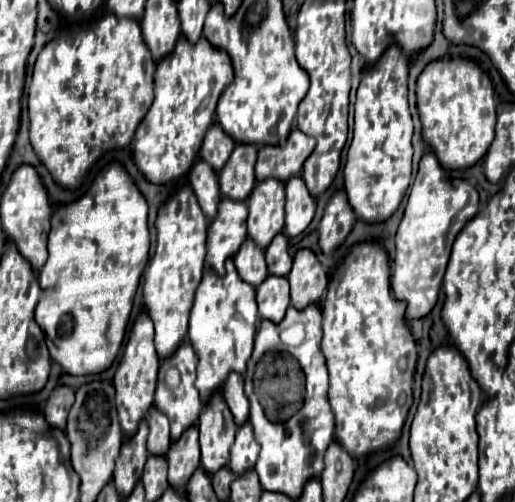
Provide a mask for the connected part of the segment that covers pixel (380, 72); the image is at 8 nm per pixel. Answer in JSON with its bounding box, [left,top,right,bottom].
[344,44,412,222]

